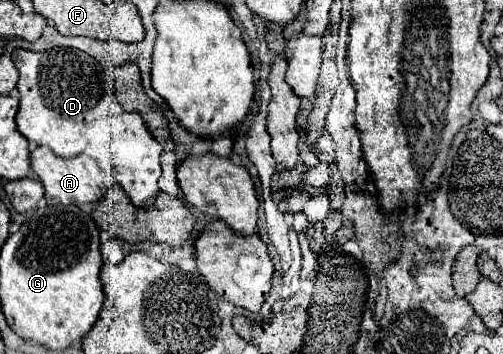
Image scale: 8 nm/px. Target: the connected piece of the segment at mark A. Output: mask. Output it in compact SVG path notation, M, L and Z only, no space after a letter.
M38 146L32 154L32 170L38 174L44 190L46 190L46 200L48 204L94 204L98 202L104 192L102 192L102 184L104 184L104 170L98 166L98 162L90 156L74 156L74 158L60 158L56 156L52 150L48 150L48 146Z

